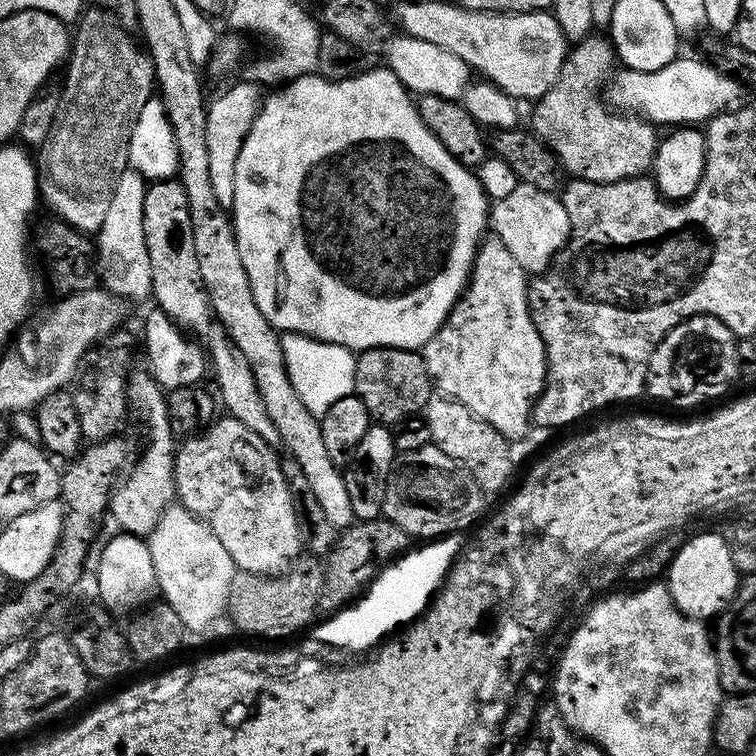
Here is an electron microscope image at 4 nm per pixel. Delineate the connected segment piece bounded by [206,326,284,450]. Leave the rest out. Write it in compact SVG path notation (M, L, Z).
M219 326L209 328L206 339L208 339L206 352L210 359L210 376L216 379L215 391L218 393L223 411L238 422L242 422L242 426L250 426L250 430L254 430L254 434L258 434L258 438L262 438L262 442L266 442L271 448L283 449L282 434L278 434L274 422L270 422L270 414L266 414L266 406L262 406L262 396L258 394L258 384L254 382L254 372L250 370L250 364L246 362L242 350L234 346L234 342Z

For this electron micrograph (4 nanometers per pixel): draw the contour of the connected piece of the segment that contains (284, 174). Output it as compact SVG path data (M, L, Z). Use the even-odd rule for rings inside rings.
M386 66L379 67L372 69L369 67L367 70L361 70L355 76L345 80L327 80L325 76L319 74L298 77L296 80L291 80L283 86L269 91L272 93L269 96L267 93L263 97L260 113L254 118L254 122L242 142L242 150L238 150L238 162L234 162L234 202L230 209L230 219L233 228L236 229L238 254L242 254L242 266L246 266L246 278L250 278L250 290L254 290L254 302L258 302L258 310L262 310L266 322L270 322L273 328L281 333L296 332L298 335L308 336L324 343L340 344L351 350L366 348L411 348L420 350L423 349L425 342L440 329L442 322L448 317L450 310L464 292L464 287L468 285L468 278L472 275L472 263L476 257L476 250L479 248L481 239L486 232L484 224L486 228L490 220L490 201L485 196L480 185L480 179L476 176L475 171L467 168L462 162L458 162L454 158L454 154L450 154L450 150L446 150L446 146L442 146L442 142L438 142L438 138L434 138L434 134L430 134L430 130L422 122L413 97L405 88L404 83Z

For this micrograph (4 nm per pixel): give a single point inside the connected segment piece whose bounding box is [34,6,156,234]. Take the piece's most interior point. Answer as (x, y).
(109, 79)

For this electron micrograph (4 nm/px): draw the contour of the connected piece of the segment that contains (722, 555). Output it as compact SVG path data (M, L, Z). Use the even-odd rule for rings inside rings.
M700 532L692 537L689 535L666 573L666 583L670 598L674 598L674 606L678 606L682 614L705 622L719 617L731 604L741 579L741 573L732 557L732 547L723 535L719 536L716 532Z

